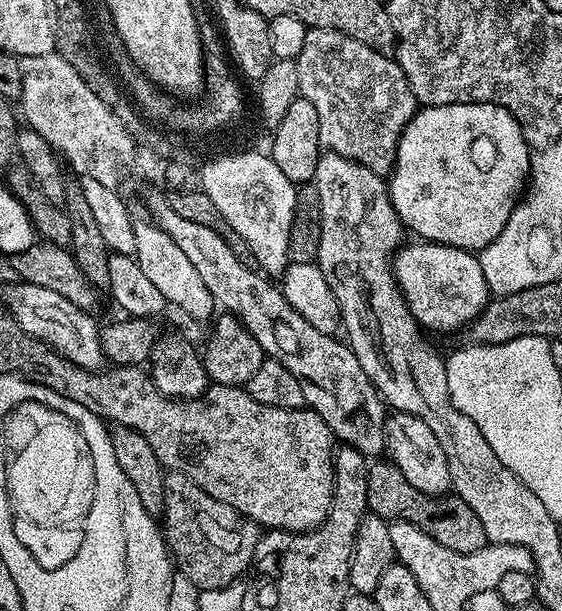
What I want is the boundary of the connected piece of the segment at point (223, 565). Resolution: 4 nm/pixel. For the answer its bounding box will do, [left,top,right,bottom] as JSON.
[164,471,260,592]

